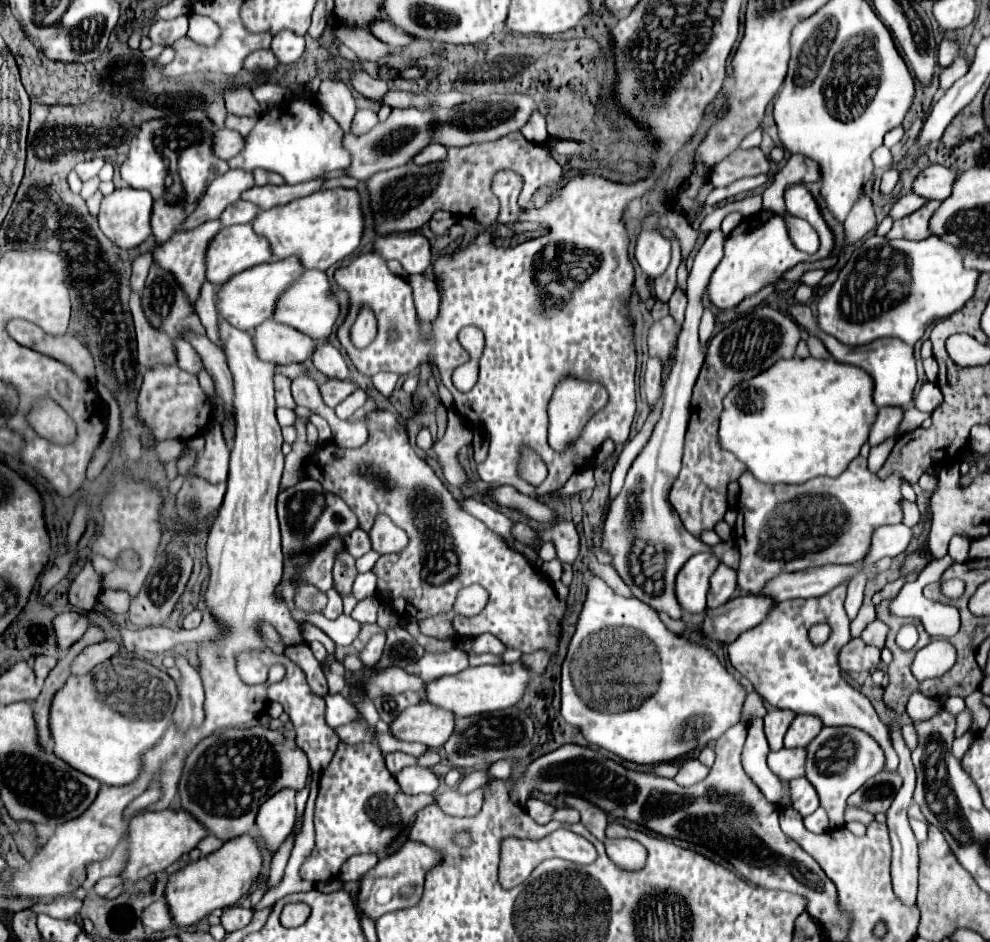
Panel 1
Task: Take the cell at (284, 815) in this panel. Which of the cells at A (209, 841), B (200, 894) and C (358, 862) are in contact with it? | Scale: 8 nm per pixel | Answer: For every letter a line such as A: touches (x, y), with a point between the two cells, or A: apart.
A: apart
B: touches (258, 842)
C: apart

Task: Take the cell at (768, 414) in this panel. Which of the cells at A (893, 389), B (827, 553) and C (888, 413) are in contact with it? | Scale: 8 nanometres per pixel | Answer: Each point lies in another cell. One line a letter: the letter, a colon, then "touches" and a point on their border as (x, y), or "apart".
A: touches (865, 372)
B: touches (802, 482)
C: touches (872, 425)

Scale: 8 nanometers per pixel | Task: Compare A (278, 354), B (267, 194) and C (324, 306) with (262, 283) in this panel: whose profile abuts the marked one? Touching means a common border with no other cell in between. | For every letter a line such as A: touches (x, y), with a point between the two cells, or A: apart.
A: touches (260, 323)
B: apart
C: touches (283, 291)

